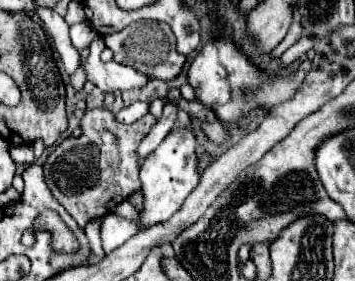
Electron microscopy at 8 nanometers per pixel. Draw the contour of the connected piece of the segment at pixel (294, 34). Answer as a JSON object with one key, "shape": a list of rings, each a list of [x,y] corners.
{"shape":[[[294,20],[292,26],[290,26],[290,30],[288,30],[288,34],[286,34],[286,38],[284,38],[284,40],[282,40],[282,42],[280,42],[272,52],[270,52],[270,58],[272,58],[272,60],[274,60],[274,58],[280,58],[280,56],[282,56],[282,54],[284,54],[284,52],[286,52],[286,50],[288,50],[288,48],[290,48],[290,46],[300,38],[300,36],[302,36],[300,22]]]}

